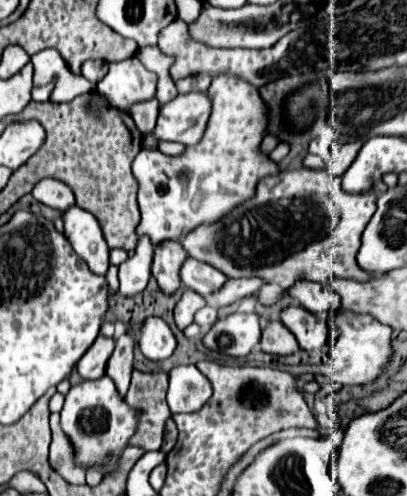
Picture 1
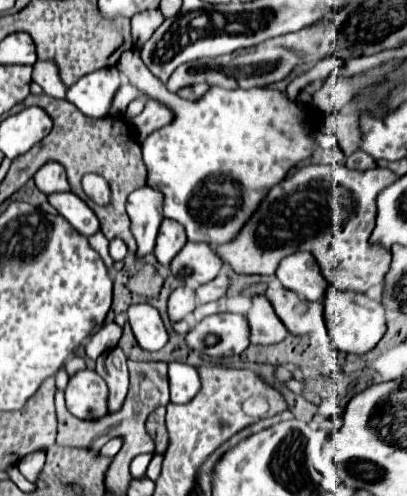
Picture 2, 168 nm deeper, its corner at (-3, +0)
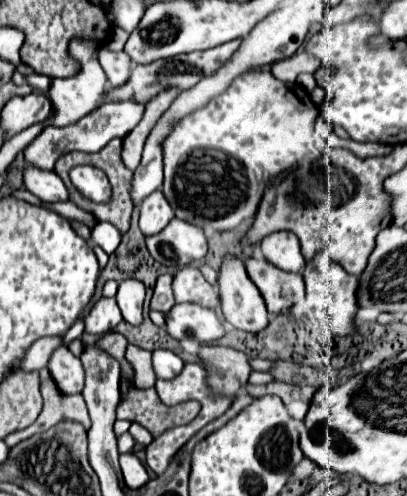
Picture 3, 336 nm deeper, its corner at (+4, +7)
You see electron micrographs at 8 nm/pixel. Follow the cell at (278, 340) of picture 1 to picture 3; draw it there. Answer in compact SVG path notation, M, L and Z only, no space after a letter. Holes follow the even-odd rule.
M228 256L222 264L220 304L224 318L238 330L260 332L268 326L268 310L260 290L248 278L244 262Z

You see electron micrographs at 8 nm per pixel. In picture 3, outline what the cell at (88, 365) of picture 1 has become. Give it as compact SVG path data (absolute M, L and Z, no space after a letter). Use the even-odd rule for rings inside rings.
M100 298L94 304L94 308L90 310L90 314L84 318L84 324L86 324L84 332L94 334L94 336L104 336L104 334L112 332L120 320L122 320L122 314L120 314L116 300Z

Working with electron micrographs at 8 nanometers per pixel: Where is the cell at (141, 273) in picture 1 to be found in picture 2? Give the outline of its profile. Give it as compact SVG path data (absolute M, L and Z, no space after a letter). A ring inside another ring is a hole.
M143 185L129 195L127 213L131 217L131 231L139 245L137 255L151 253L155 247L155 237L163 219L159 207L163 207L163 195L153 191L153 187Z

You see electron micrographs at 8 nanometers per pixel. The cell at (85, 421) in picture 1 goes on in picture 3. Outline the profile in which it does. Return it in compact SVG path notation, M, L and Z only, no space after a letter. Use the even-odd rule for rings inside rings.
M64 346L56 348L50 362L48 370L64 394L82 394L84 390L84 368L82 362Z

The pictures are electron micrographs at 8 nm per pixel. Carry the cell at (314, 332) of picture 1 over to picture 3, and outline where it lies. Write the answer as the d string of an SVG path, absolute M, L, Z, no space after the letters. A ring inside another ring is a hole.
M248 258L246 272L248 272L250 280L262 292L262 296L266 300L266 308L272 314L288 312L306 294L302 276L280 272L278 268L272 268L272 264L268 264L266 260Z

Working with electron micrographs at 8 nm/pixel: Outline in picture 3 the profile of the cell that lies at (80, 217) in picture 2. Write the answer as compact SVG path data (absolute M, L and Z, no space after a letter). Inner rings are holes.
M26 164L24 184L26 184L26 190L30 190L34 196L38 196L44 202L70 200L66 186L56 172L44 172L44 170L38 170L38 168L32 168L30 164Z

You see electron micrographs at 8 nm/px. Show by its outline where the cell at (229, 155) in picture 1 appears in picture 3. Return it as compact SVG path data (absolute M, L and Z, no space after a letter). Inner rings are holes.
M244 72L232 80L232 84L206 106L180 118L170 134L162 142L164 154L164 186L162 194L170 202L176 218L212 230L236 230L244 222L252 220L260 204L264 186L272 182L280 172L292 168L308 152L308 144L314 134L314 122L320 108L312 102L308 90L304 96L296 90L298 84L286 84L276 80L270 72Z

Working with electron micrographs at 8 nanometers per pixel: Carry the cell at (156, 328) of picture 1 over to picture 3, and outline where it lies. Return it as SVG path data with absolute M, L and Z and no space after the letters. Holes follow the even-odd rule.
M124 280L118 286L116 302L128 324L142 324L142 304L144 304L144 284L138 280Z

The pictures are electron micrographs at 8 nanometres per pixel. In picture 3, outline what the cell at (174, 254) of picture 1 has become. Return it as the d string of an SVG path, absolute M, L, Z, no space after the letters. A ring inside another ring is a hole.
M154 192L140 206L140 230L144 236L160 234L170 220L172 220L172 208L168 208L168 202L164 200L162 192Z

